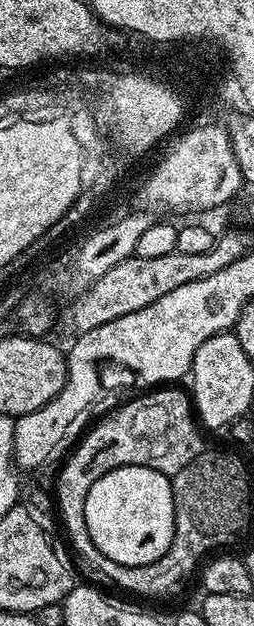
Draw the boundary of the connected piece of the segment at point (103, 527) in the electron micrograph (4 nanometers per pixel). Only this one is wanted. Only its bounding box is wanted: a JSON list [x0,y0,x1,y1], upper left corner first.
[85,465,173,567]

